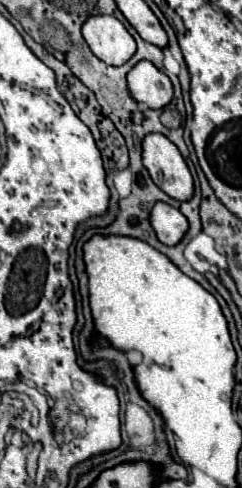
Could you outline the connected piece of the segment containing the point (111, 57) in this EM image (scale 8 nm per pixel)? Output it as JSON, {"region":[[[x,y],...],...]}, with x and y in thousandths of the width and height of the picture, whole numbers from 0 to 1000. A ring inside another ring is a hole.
{"region":[[[368,33],[335,66],[376,107],[459,135],[517,131],[566,102],[550,74],[475,33]]]}

